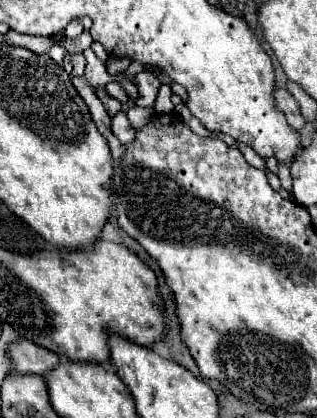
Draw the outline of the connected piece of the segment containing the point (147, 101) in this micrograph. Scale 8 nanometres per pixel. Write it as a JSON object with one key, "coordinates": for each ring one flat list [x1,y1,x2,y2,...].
{"coordinates":[[142,70,138,74,138,98,134,100,136,106,154,106,156,94,160,88,160,80,152,70]]}

